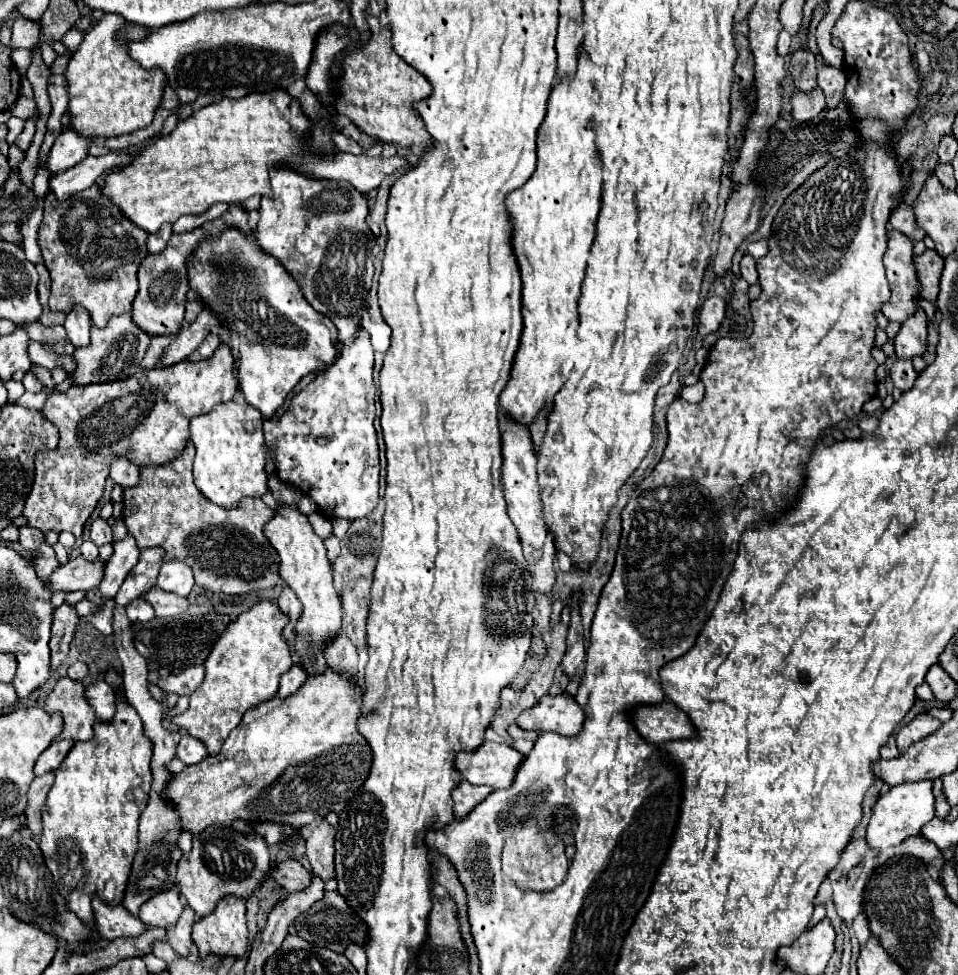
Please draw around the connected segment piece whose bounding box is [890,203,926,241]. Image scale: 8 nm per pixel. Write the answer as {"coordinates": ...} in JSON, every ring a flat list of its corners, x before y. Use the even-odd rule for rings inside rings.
{"coordinates":[[902,203,898,209,894,209,894,213,890,215,890,227,904,233,912,241,920,241,926,237,926,233,922,229,918,229,918,225,916,225,914,209,906,203]]}

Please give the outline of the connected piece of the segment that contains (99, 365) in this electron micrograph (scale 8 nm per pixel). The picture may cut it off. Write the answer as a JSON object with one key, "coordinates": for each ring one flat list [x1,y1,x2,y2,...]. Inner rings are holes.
{"coordinates":[[132,313,112,315,108,325,98,329,92,325,90,329,90,345,84,349,74,351,74,359,78,361,78,369,70,375,76,385,90,385,90,383,108,383,108,381,122,381,132,377,140,369,140,361,150,345,150,335,142,331,132,321]]}

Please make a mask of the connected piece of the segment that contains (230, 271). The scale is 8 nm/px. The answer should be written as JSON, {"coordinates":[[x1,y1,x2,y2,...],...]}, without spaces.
{"coordinates":[[228,229,220,237,204,239,196,253,190,257,190,263,194,259,198,259,204,267,188,269,190,287,200,295,200,301,204,301,204,305,210,305,210,309,222,317,222,323,226,327,244,333,250,341,252,357,240,357,238,365,240,391,244,393,246,401,262,413,264,419,270,419,284,405,284,399,300,383,302,377,334,363,338,357,338,329,330,317,318,313,308,305,298,285,294,285,294,281,282,273,282,265,278,265,274,257,266,257,258,249,254,237,246,237,238,229]]}

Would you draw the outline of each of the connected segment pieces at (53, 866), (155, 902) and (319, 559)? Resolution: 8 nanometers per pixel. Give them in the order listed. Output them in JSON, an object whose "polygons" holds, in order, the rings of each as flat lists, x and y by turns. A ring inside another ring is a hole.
{"polygons":[[[118,695,116,705,118,709,114,719,110,723,98,721,94,729,94,739,76,743,74,749,68,753,66,761,62,761,60,769,56,769,56,781,48,793,46,807,42,811,44,831,38,843,44,855,44,863,56,883,56,889,66,901,66,909,78,913,78,917,82,917,82,923,90,927,94,927,94,913,90,905,94,895,111,905,120,905,124,899,132,859,138,849,138,817,146,807,152,783,152,745,150,739,144,737,142,721,138,713]],[[162,891,162,893,154,895,150,901,146,901,146,905,142,905,138,917,146,925,168,929,178,921,182,911,184,911,182,897,174,891]],[[276,475,268,477,268,485,272,487,272,493,280,503,280,509,278,509,276,517,264,525,264,535,268,537,272,547,278,551,280,577,284,579,286,585,290,585,294,589,294,593,298,595,298,599,304,605,304,611,294,627,296,663,306,671,306,675,322,675,328,669,322,649,342,631,342,605,340,605,340,597,332,585,332,565,328,561,322,539,314,533,308,517,302,515,296,507,296,501,302,497,302,493,298,493,298,489,278,481]]]}

